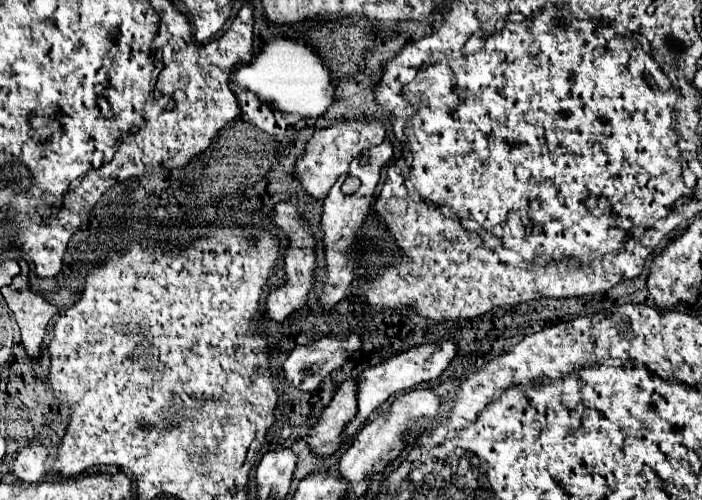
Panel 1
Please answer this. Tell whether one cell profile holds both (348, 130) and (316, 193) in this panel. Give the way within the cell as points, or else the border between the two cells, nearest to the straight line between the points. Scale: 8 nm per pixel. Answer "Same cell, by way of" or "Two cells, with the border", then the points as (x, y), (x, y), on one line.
Same cell, by way of (337, 169)

